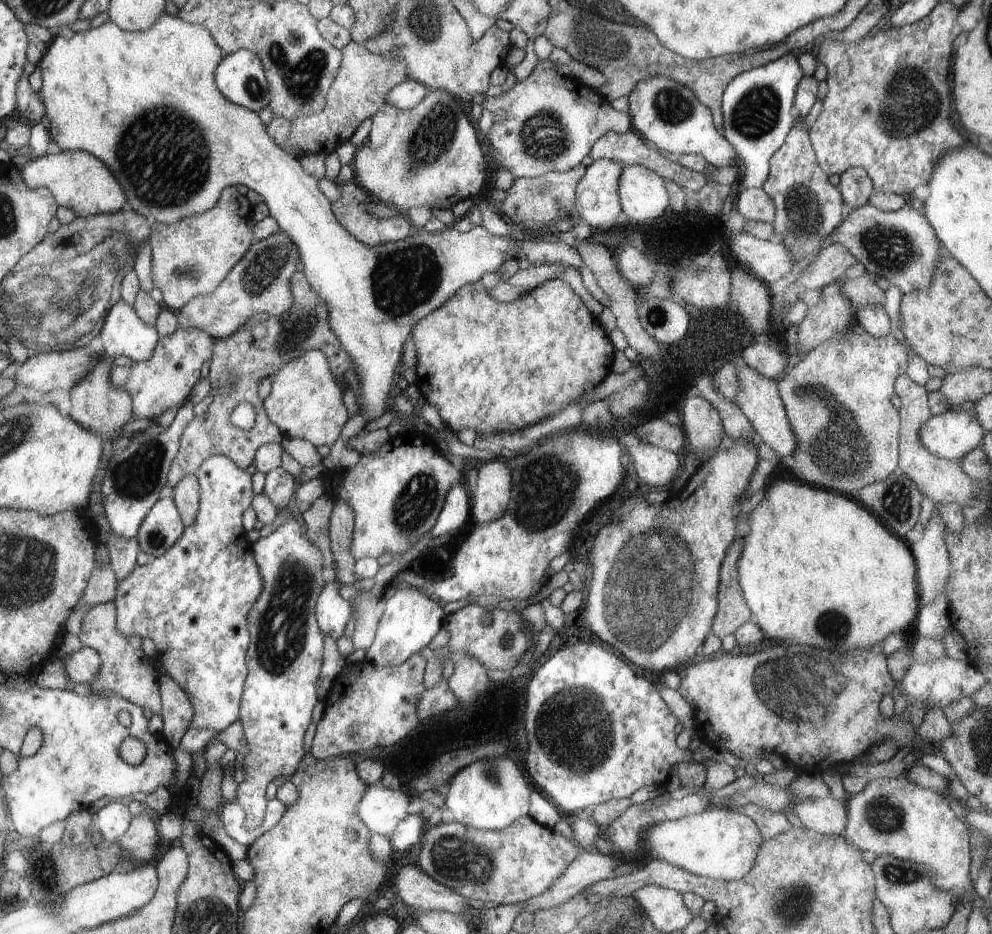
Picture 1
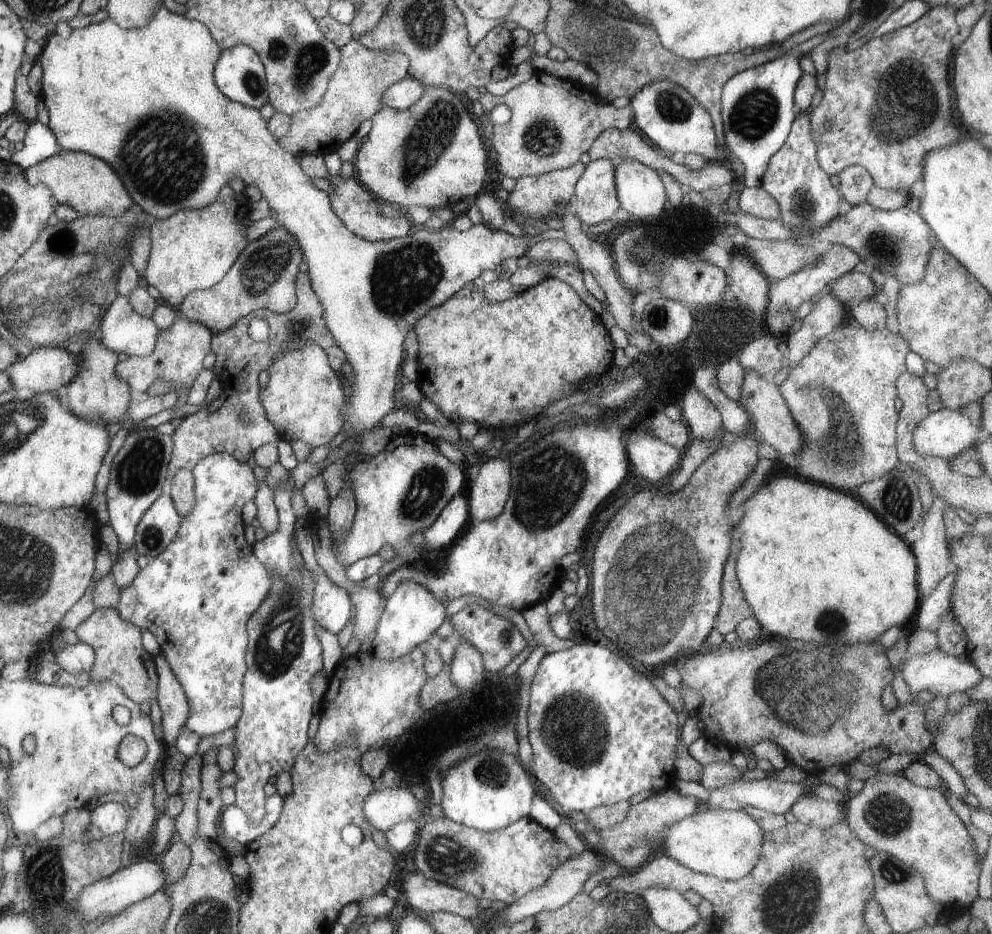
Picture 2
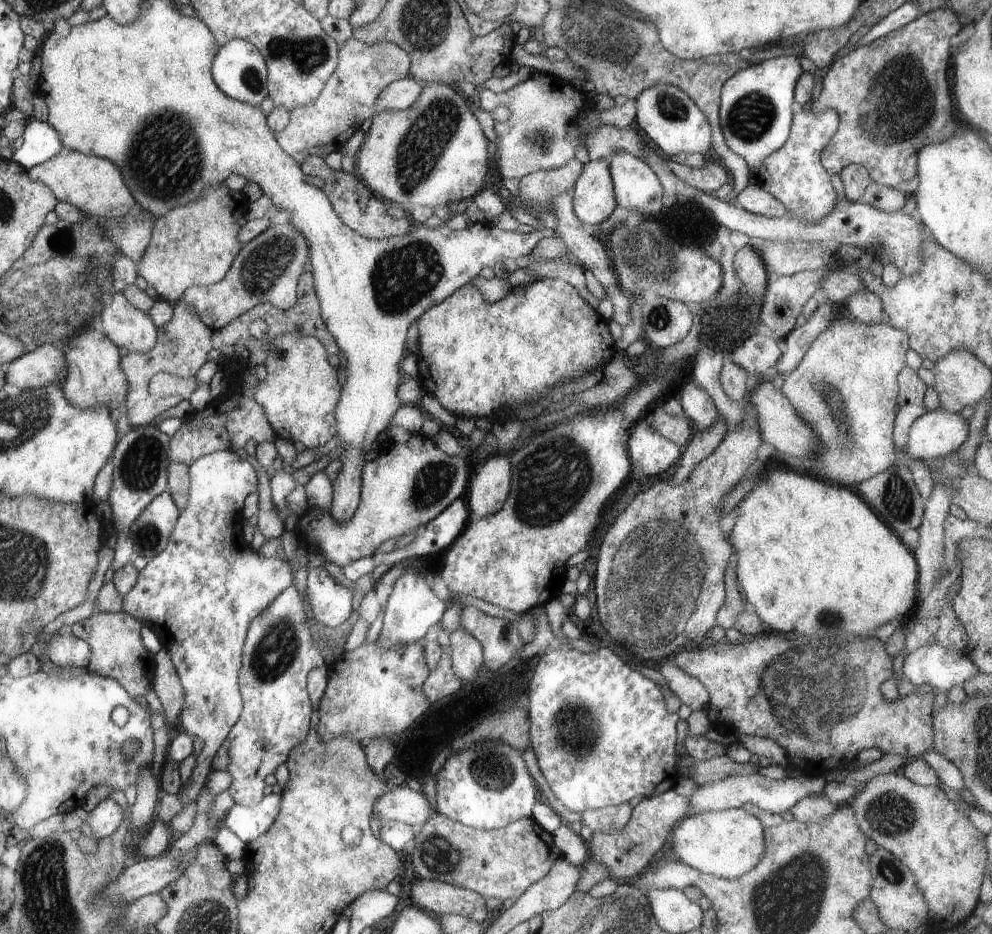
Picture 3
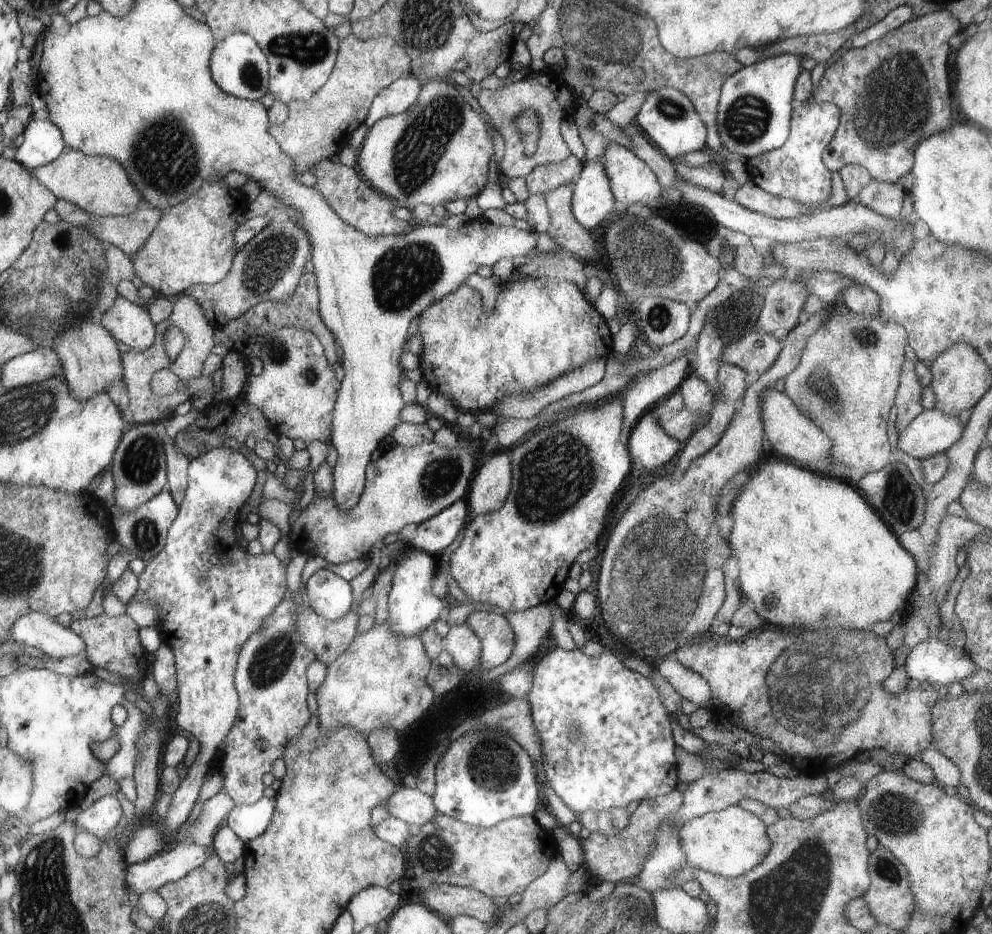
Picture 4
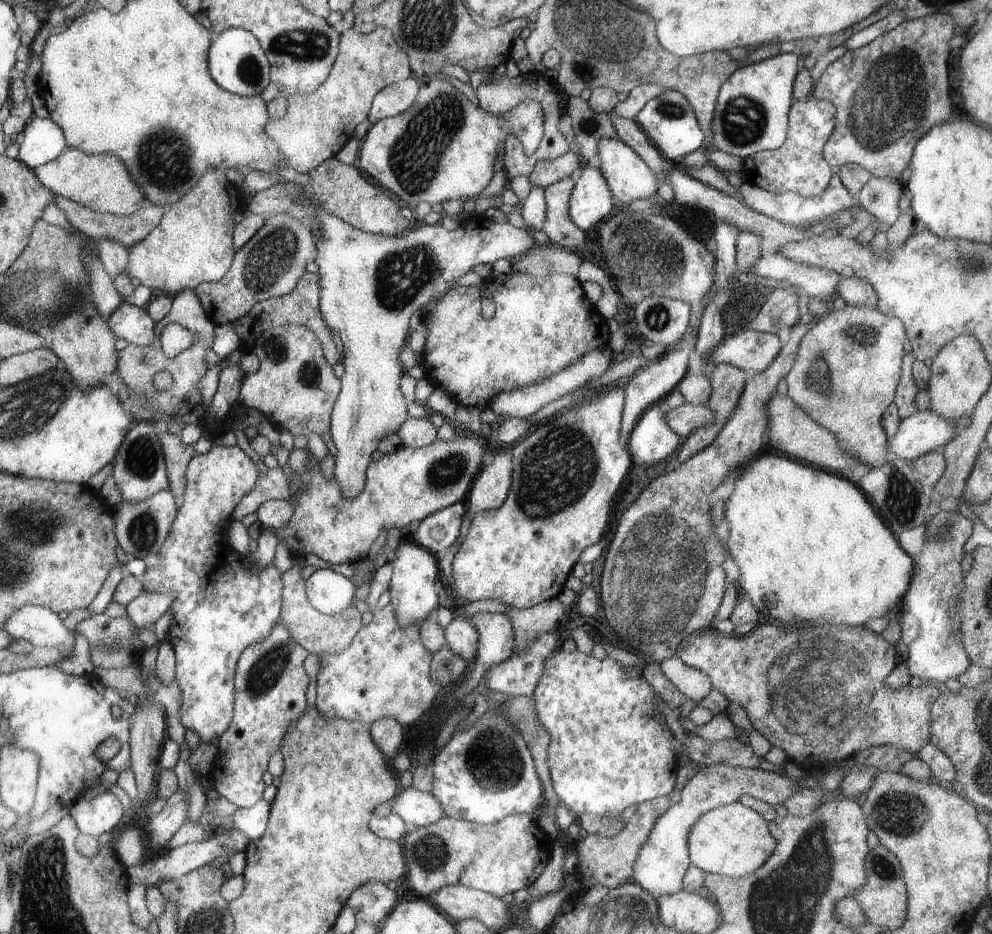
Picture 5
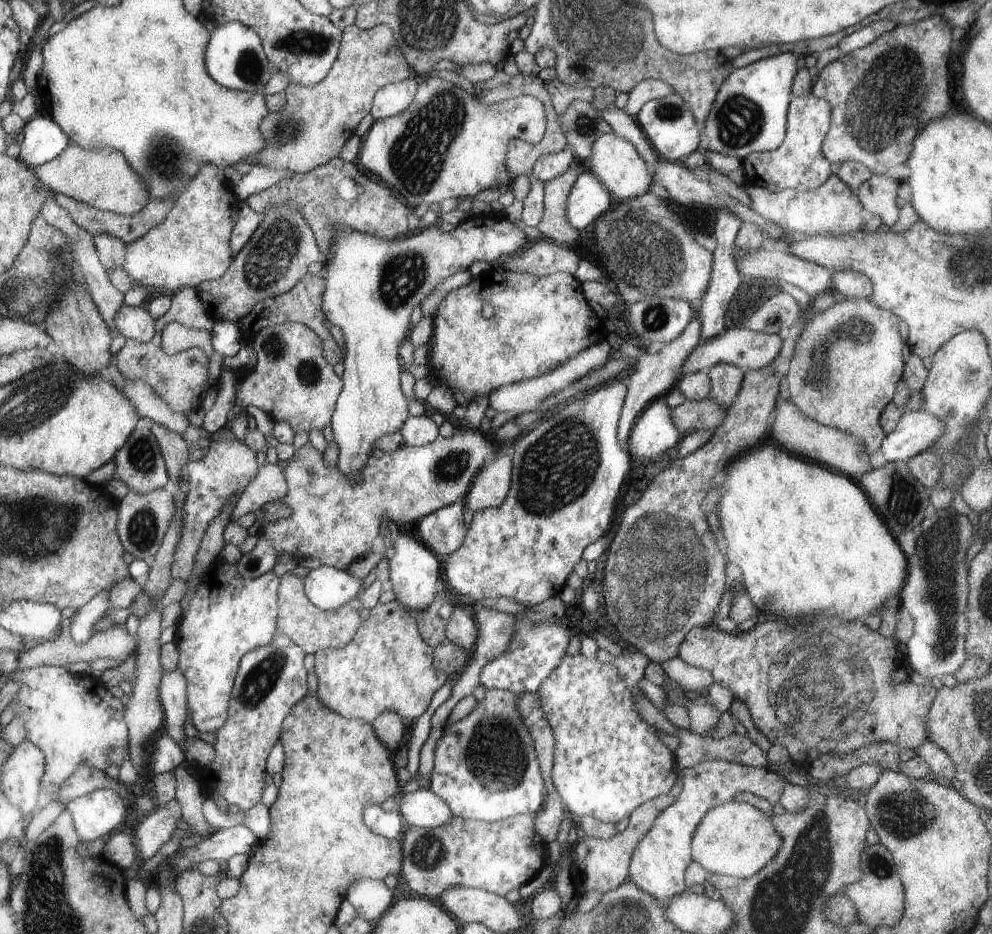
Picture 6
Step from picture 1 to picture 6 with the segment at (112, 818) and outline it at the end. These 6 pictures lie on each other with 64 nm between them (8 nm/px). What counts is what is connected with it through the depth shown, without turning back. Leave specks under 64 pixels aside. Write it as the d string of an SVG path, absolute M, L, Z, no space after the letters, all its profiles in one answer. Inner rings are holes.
M97 790L87 798L77 798L65 806L73 818L79 842L93 842L109 834L123 820L121 796L113 790Z

